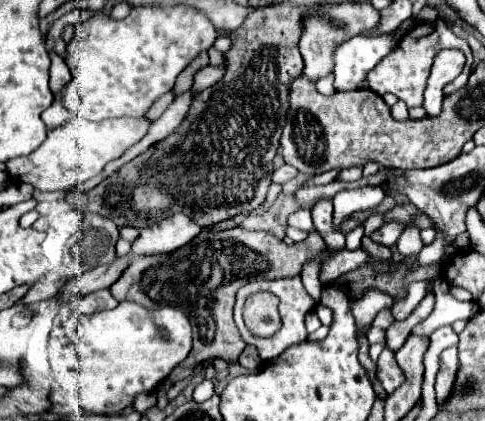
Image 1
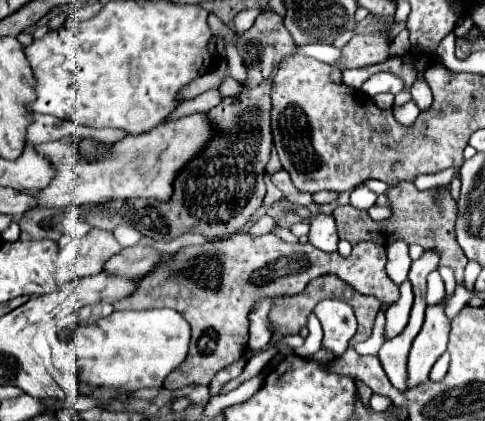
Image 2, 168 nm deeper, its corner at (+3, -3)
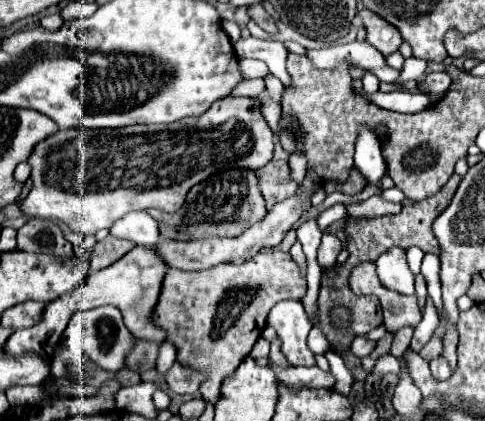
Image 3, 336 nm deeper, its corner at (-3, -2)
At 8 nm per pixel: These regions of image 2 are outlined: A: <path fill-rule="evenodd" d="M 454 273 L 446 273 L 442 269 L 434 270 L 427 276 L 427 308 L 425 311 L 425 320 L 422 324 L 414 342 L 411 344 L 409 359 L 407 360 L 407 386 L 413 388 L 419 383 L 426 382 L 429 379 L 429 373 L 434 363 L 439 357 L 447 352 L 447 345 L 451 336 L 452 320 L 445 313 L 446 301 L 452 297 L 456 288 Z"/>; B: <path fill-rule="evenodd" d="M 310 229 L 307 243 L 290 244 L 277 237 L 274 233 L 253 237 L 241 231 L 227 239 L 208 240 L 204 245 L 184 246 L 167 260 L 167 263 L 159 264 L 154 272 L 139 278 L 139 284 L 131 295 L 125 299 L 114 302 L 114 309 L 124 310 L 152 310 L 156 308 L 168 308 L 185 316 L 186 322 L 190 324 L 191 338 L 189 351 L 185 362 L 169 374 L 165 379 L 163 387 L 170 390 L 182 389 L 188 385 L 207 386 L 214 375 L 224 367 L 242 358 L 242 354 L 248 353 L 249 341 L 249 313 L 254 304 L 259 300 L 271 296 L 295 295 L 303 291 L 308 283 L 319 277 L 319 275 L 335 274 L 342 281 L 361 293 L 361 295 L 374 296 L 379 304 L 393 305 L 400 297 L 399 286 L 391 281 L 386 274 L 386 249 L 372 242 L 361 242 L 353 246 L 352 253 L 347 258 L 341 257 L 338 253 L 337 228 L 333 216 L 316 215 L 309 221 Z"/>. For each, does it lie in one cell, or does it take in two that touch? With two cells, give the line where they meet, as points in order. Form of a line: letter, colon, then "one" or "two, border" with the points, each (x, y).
A: two, border (438, 270), (443, 282), (444, 295), (439, 302), (428, 305)
B: two, border (308, 242), (321, 250), (337, 252)

